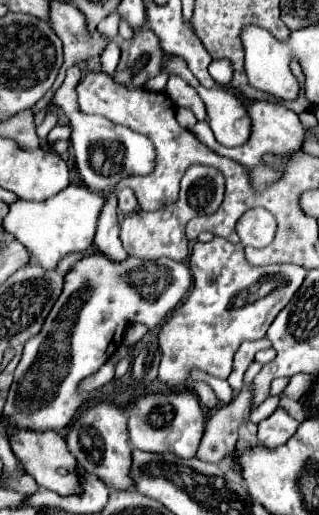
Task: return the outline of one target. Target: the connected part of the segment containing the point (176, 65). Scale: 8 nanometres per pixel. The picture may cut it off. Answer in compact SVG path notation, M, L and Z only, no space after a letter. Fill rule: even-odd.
M167 56L167 62L165 62L165 66L163 66L163 70L165 72L169 72L169 74L179 74L181 78L185 78L193 88L197 88L197 86L201 86L199 82L197 82L197 78L189 72L189 68L187 68L187 64L185 64L185 60L183 58L179 58L179 56Z

